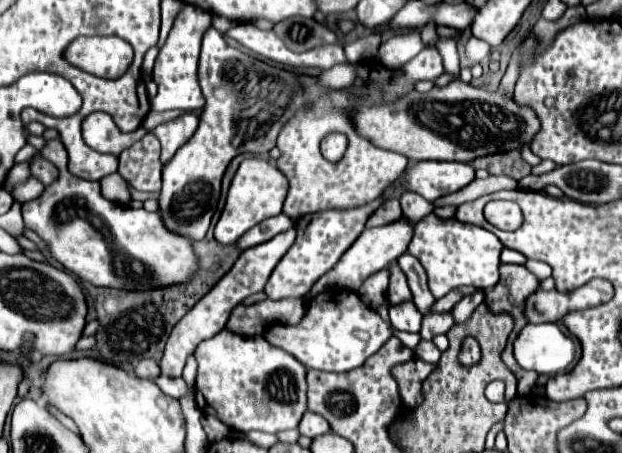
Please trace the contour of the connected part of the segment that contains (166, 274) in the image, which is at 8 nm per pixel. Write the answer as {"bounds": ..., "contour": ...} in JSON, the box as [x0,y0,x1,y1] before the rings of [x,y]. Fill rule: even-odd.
{"bounds":[22,139,200,289],"contour":[[[58,139],[48,141],[46,147],[42,149],[42,157],[58,167],[60,177],[50,187],[46,187],[38,199],[24,203],[22,215],[24,215],[24,225],[40,235],[50,255],[58,263],[62,263],[64,269],[68,269],[78,279],[94,287],[110,287],[110,289],[166,289],[172,285],[182,285],[186,281],[192,281],[192,277],[200,271],[200,261],[196,261],[192,243],[186,237],[166,231],[166,227],[160,221],[159,212],[114,203],[102,197],[98,181],[84,181],[72,175],[68,171],[68,153],[62,141]]]}

